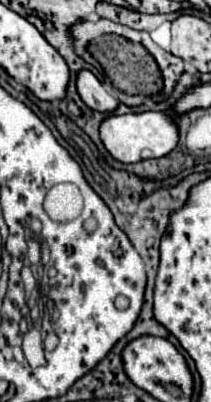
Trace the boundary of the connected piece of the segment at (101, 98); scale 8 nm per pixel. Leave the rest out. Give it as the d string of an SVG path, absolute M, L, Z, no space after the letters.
M79 71L77 91L79 91L83 103L93 111L113 113L119 107L119 101L105 91L101 81L91 71Z

